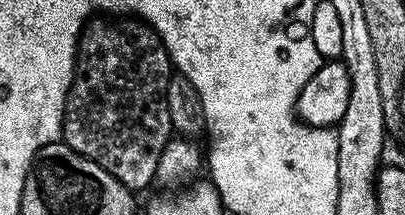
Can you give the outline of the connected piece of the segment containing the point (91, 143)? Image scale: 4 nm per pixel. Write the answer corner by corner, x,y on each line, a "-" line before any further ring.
93,18
77,41
77,64
65,96
65,118
61,121
63,142
83,158
95,162
130,190
145,188
157,178
163,150
169,145
173,123
167,110
167,82
171,61
163,42
148,24
136,18

